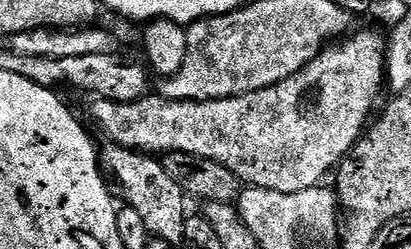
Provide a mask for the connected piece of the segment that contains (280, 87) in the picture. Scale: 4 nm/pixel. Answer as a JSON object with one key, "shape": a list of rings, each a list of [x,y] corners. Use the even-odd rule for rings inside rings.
{"shape":[[[357,32],[324,48],[309,66],[265,90],[224,100],[167,100],[158,94],[148,94],[137,102],[118,104],[95,98],[90,101],[91,116],[112,144],[148,154],[184,152],[209,158],[229,166],[244,185],[297,194],[322,185],[326,181],[323,179],[330,177],[355,149],[376,111],[379,91],[384,91],[388,41],[379,32]]]}

